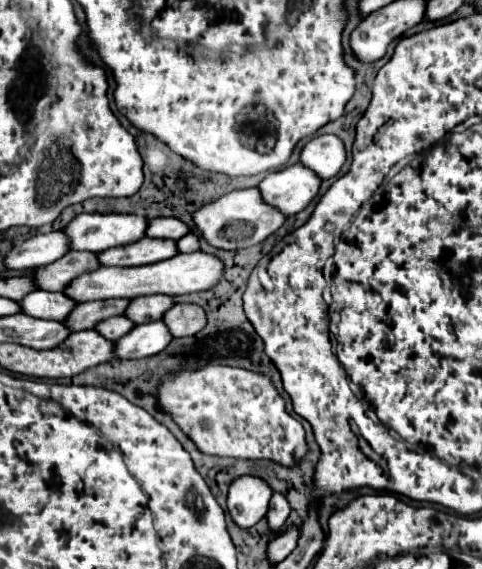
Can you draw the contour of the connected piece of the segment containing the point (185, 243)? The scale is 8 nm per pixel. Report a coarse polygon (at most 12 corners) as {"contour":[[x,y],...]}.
{"contour":[[187,234],[177,240],[179,254],[199,250],[199,238]]}

